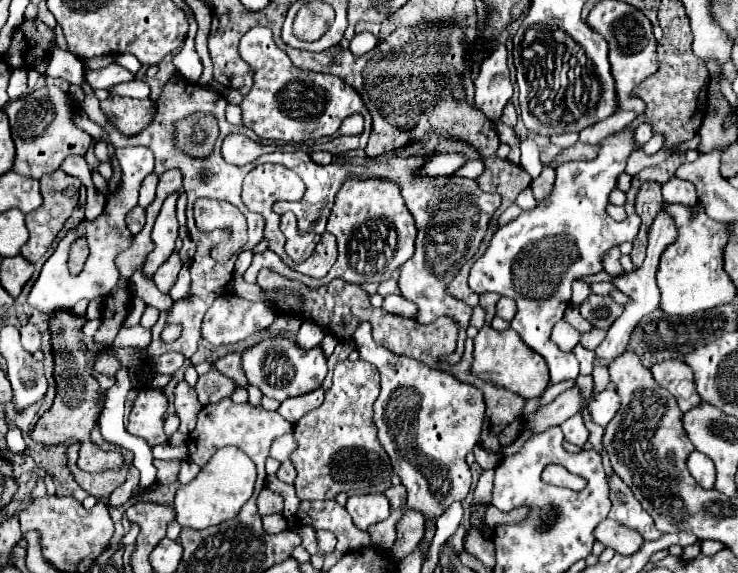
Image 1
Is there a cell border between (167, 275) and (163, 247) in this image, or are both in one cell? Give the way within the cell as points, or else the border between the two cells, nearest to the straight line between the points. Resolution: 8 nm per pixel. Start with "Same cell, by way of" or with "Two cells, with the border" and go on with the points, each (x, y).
Two cells, with the border (152, 279), (152, 277), (158, 272), (158, 269), (171, 257), (171, 254), (174, 251)

